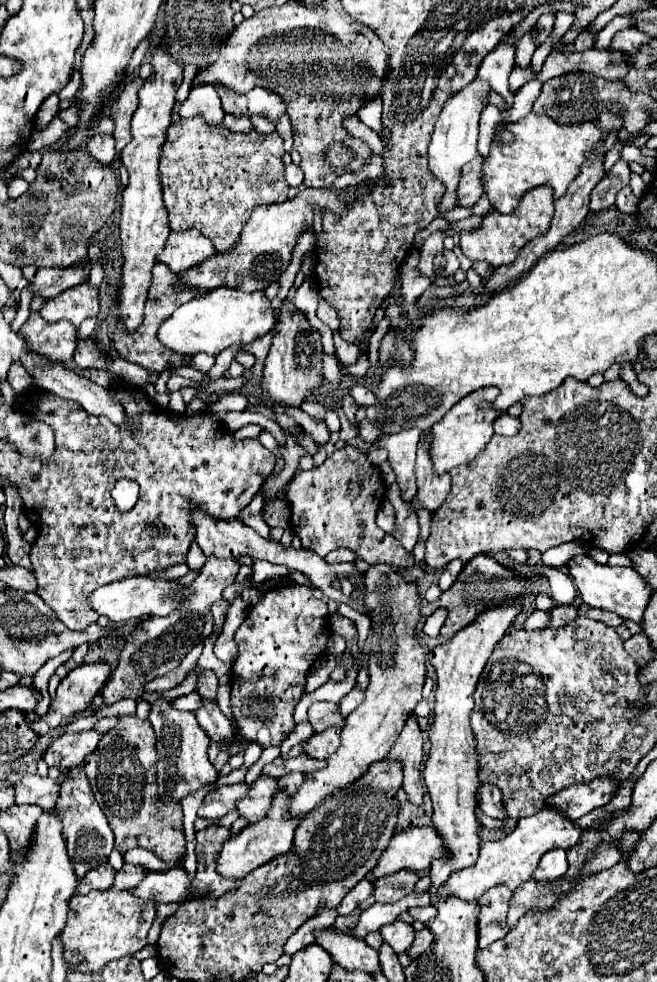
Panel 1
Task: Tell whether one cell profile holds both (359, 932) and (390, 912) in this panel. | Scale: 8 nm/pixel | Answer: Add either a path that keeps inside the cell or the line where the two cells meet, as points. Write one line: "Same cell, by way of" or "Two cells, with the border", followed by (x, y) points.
Same cell, by way of (360, 930)

